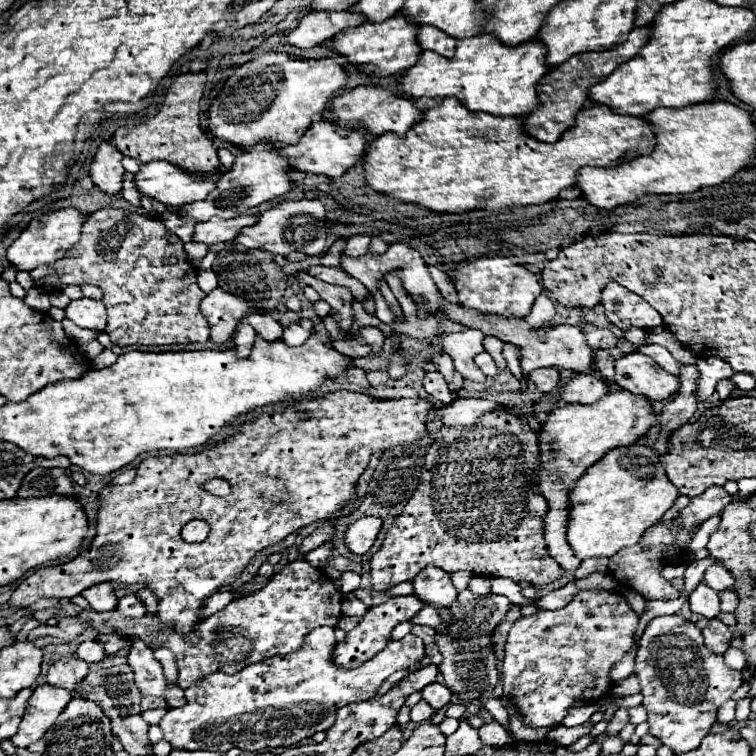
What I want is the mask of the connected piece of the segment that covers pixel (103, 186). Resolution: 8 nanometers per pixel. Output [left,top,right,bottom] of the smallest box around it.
[90,142,124,194]

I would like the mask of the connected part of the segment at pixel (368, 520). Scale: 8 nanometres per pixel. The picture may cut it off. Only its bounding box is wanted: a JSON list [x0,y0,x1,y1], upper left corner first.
[344,516,382,554]

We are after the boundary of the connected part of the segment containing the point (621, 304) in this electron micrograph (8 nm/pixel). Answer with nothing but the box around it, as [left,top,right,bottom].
[602,282,662,330]

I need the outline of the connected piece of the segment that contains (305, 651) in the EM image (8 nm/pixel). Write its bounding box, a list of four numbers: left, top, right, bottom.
[160,628,424,752]

